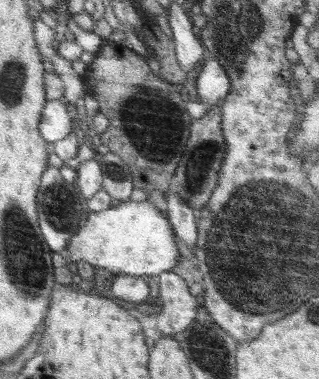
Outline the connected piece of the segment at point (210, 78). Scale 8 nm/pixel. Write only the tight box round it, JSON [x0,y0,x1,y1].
[196,59,231,107]

